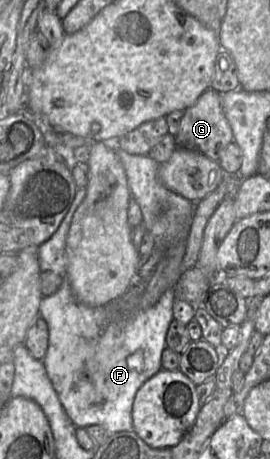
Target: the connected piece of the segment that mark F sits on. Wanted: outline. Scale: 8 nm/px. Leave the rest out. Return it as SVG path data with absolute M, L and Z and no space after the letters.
M86 187L77 188L70 208L59 227L47 241L38 247L40 272L52 271L63 279L56 293L49 297L43 297L40 303L39 316L46 321L49 329L48 349L42 361L66 415L76 428L100 425L110 434L115 434L133 430L132 407L136 393L147 380L162 369L161 356L166 348L166 334L170 323L174 320L175 288L165 291L154 306L146 310L134 308L131 312L127 312L121 320L114 321L106 329L100 328L106 318L106 309L117 302L97 308L78 302L73 295L66 268L66 237L74 213L86 193Z

